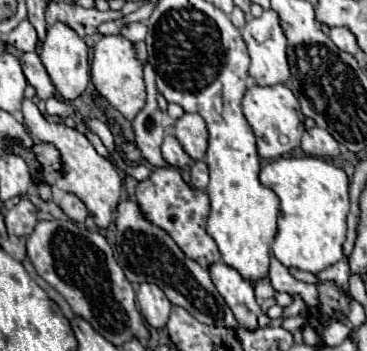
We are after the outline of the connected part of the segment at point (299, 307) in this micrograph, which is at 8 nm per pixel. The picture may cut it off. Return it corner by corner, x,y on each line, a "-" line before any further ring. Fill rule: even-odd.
293,294
293,302
287,308
283,308
283,318
297,316
299,312
303,312
303,298
299,294

